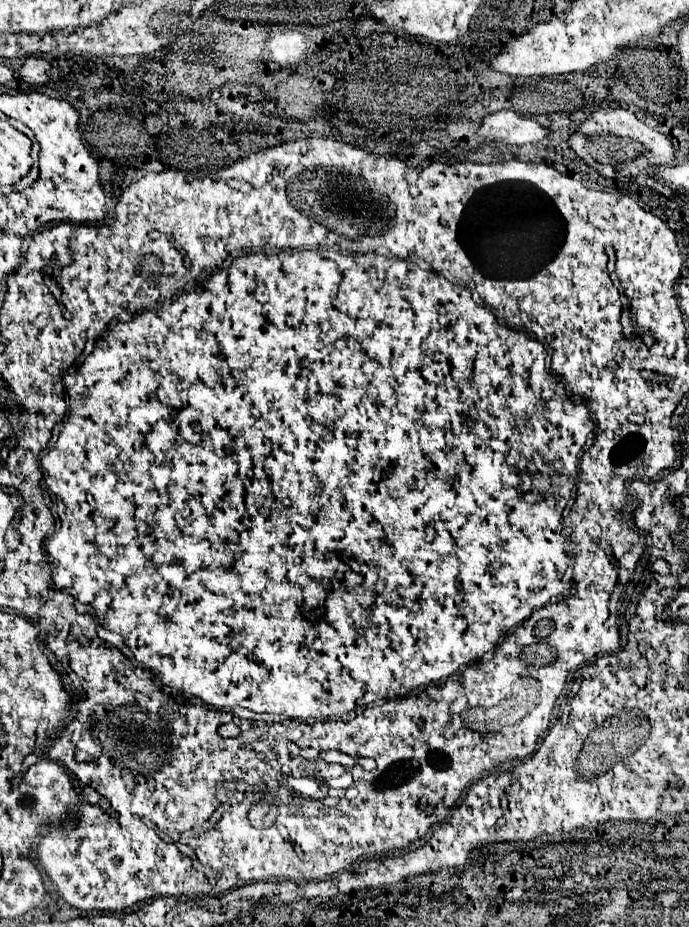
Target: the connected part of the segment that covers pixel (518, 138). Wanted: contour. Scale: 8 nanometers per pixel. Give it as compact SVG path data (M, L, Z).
M500 110L484 116L476 134L504 144L532 144L544 140L550 132L514 110Z

